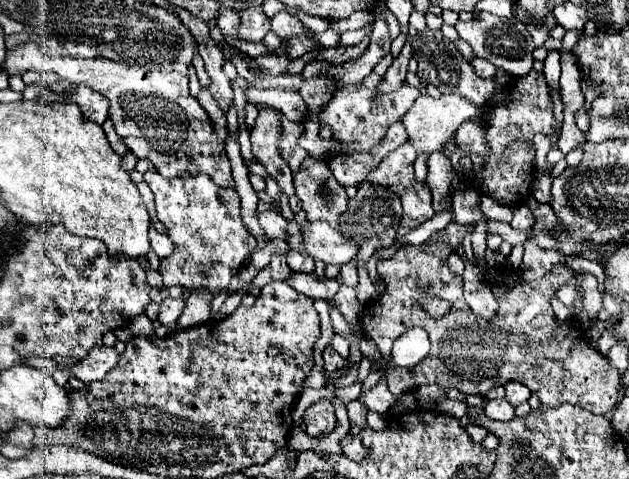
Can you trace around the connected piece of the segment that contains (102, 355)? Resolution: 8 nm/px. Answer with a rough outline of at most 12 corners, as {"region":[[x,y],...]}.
{"region":[[97,346],[67,370],[83,382],[115,368],[115,348]]}

